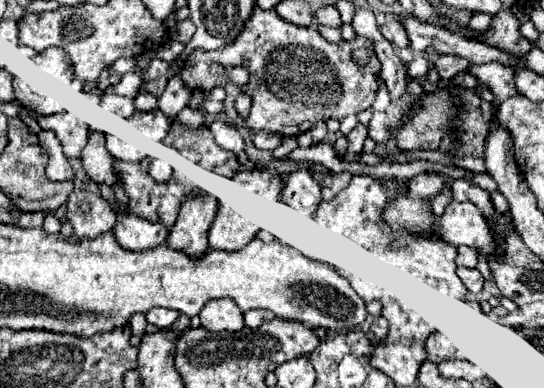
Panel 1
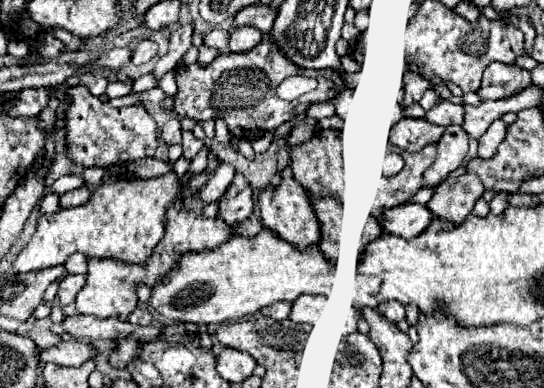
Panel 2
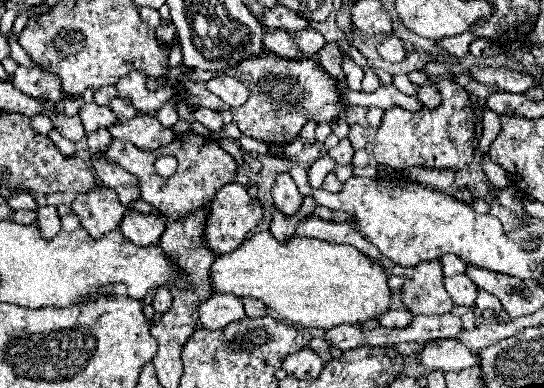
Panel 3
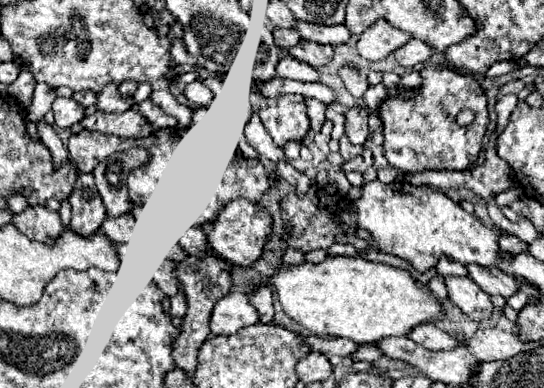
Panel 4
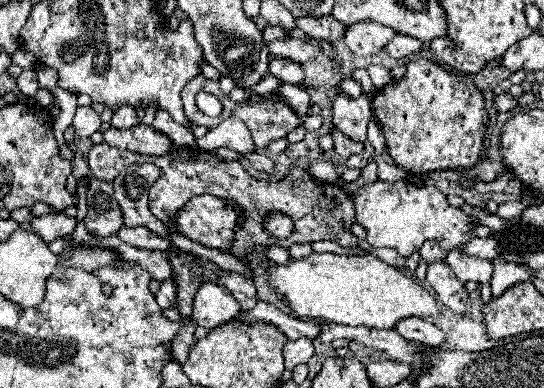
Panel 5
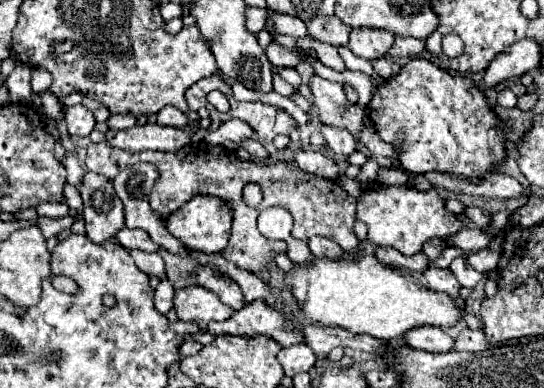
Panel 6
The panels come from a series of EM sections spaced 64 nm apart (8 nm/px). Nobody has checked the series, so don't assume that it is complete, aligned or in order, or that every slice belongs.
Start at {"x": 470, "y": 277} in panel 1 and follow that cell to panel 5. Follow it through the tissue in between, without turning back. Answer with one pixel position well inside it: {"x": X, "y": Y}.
{"x": 440, "y": 275}

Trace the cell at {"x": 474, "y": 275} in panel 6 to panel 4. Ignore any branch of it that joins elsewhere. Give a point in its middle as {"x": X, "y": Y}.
{"x": 491, "y": 281}

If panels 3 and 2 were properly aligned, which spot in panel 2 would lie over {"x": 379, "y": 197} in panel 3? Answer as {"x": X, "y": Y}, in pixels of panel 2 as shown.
{"x": 152, "y": 195}

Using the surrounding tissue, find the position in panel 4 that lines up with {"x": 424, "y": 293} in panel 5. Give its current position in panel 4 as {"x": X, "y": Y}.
{"x": 443, "y": 304}

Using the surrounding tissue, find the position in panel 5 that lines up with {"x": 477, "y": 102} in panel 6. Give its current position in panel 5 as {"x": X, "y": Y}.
{"x": 478, "y": 103}

